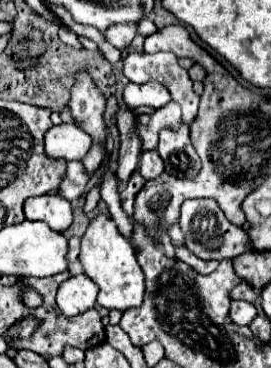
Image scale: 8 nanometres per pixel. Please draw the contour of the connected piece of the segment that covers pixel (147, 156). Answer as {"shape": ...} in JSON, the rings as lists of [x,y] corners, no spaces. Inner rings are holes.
{"shape":[[[142,151],[140,153],[140,175],[144,179],[154,179],[164,171],[164,161],[156,151]]]}

